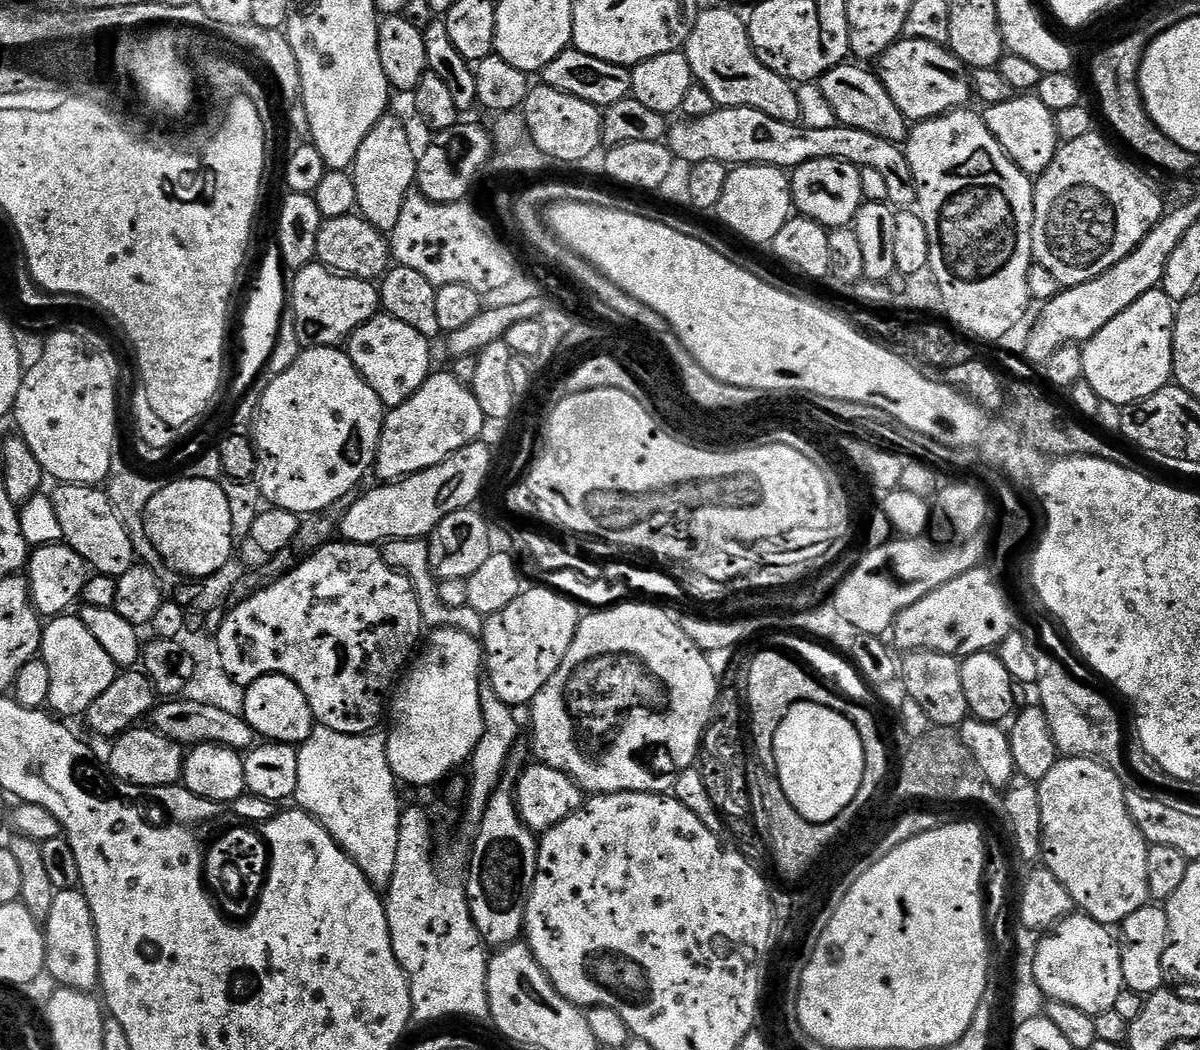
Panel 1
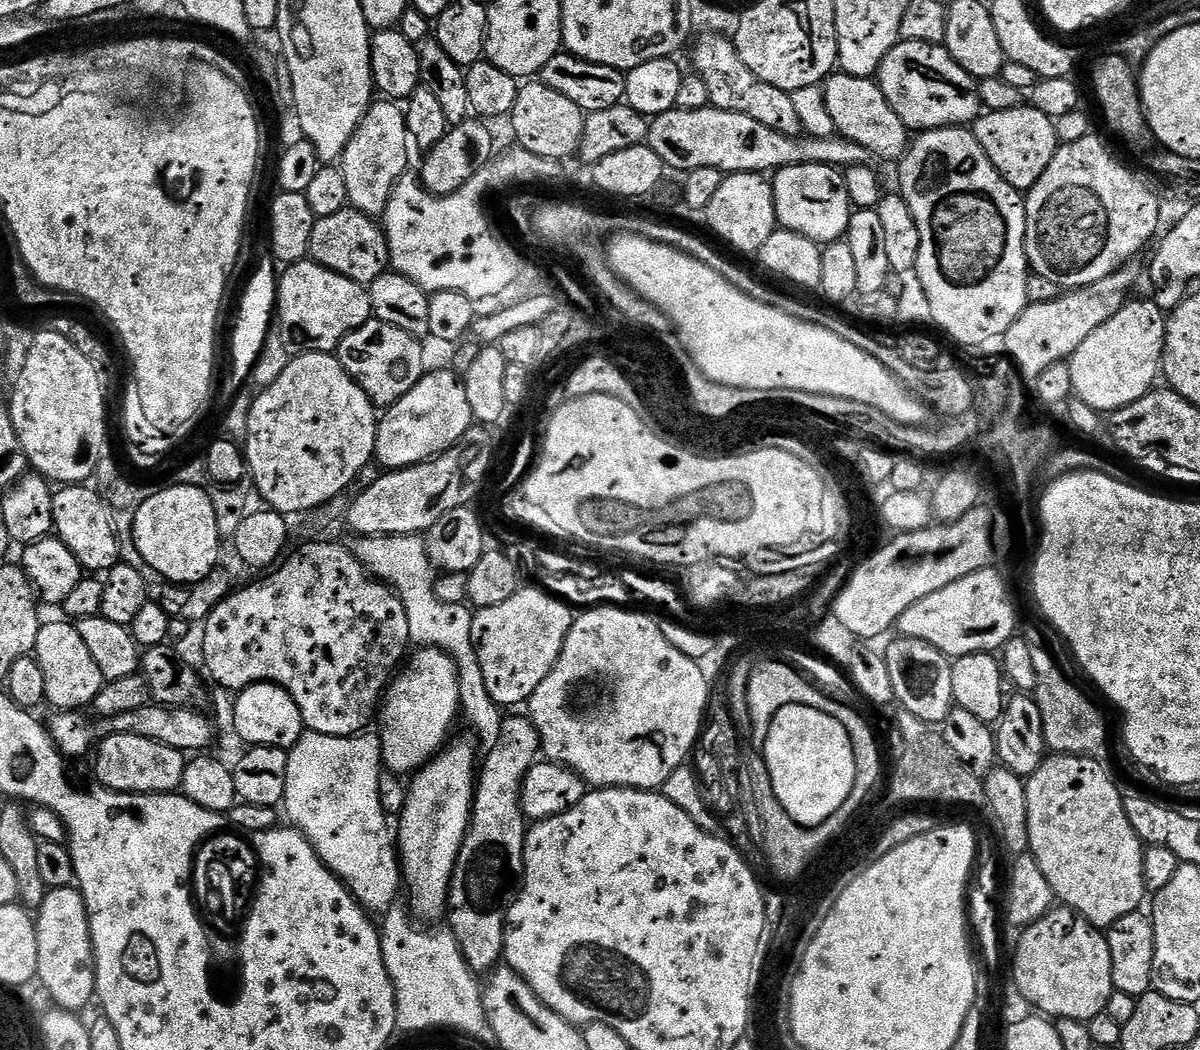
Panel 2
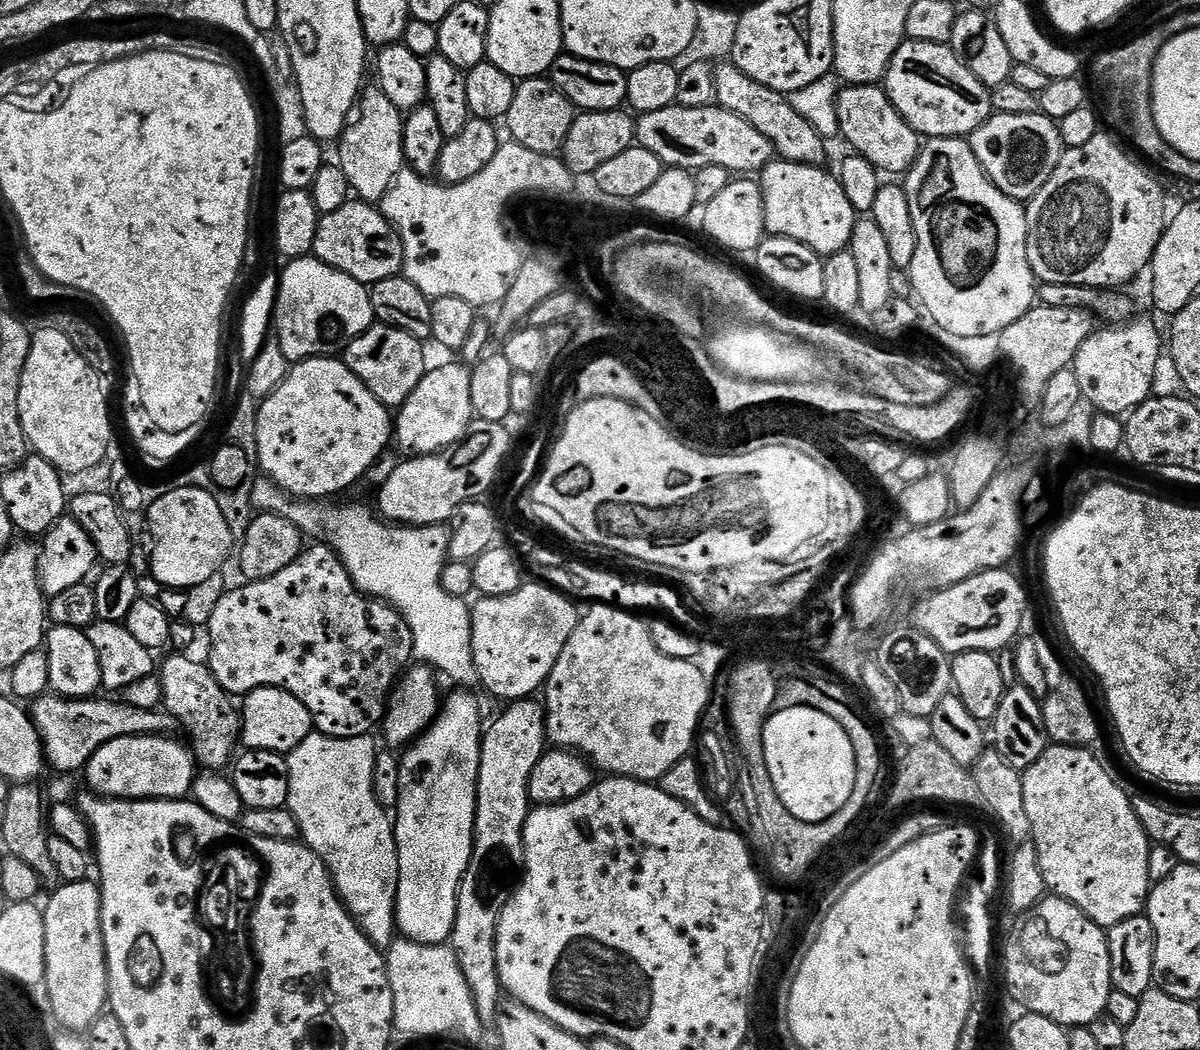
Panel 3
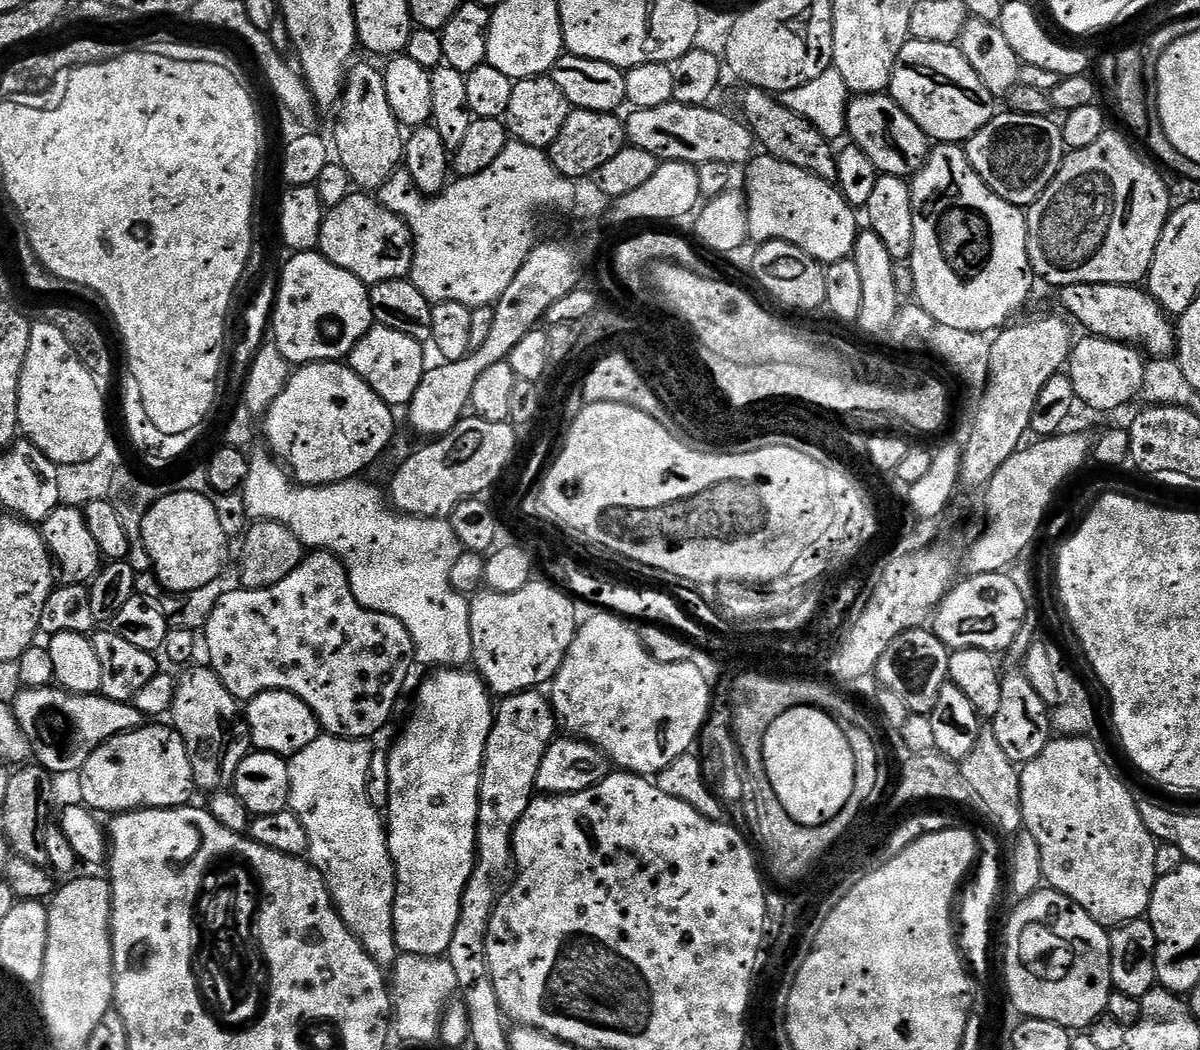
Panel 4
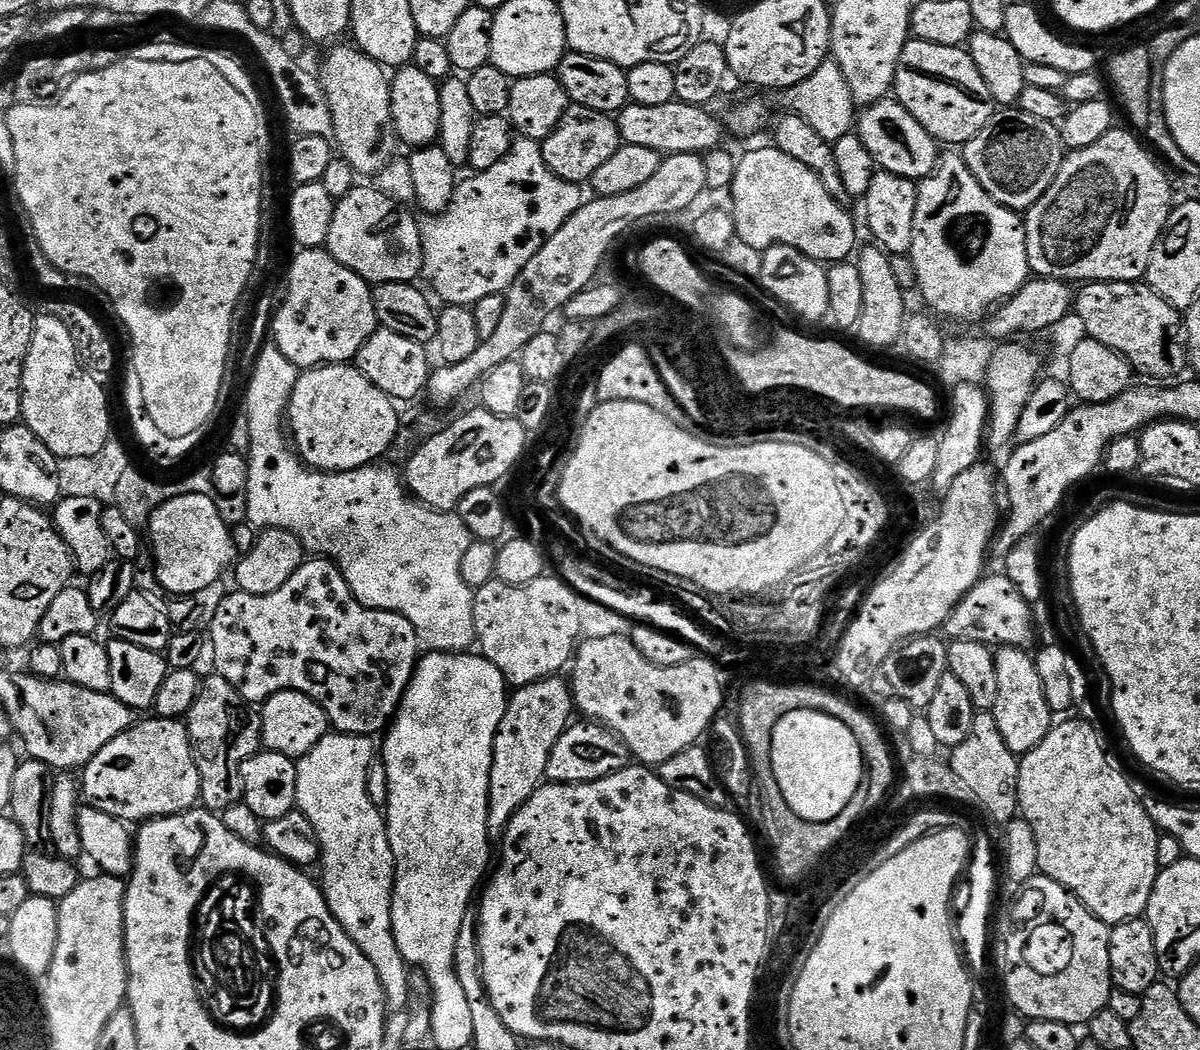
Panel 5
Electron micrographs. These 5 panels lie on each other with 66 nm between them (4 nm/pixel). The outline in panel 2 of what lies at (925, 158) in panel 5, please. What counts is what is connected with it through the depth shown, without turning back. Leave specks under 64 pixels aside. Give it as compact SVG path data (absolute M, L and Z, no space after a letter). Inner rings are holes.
M832 73L823 85L827 110L833 120L835 131L847 140L858 142L877 159L897 161L907 151L910 143L909 129L886 102L879 83L871 77Z

